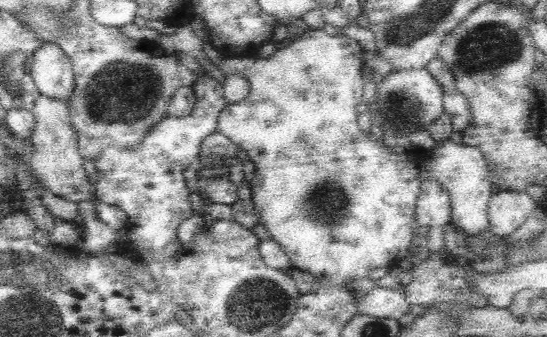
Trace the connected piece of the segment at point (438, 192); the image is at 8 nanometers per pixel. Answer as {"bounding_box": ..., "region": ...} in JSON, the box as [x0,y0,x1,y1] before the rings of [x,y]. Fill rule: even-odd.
{"bounding_box":[417,180,453,226],"region":[[[433,180],[423,182],[421,196],[417,200],[417,222],[419,226],[445,226],[453,220],[453,208],[451,208],[451,194],[443,190],[441,184]]]}

